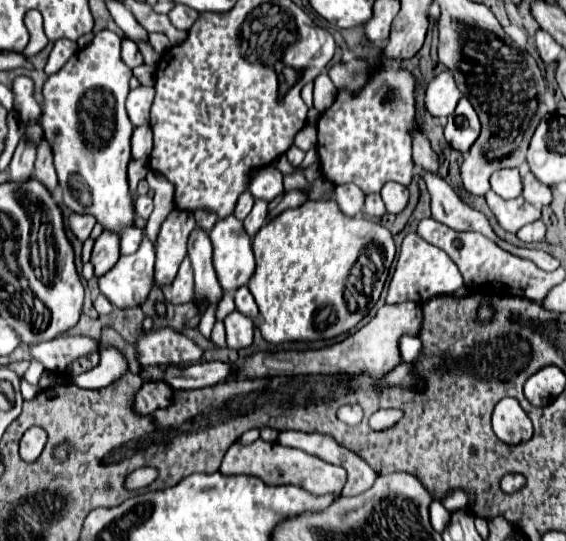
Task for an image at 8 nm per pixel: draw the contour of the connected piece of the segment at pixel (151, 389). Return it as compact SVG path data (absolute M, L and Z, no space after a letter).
M145 381L141 389L135 393L133 411L139 415L149 415L159 407L167 407L171 403L173 389L163 381Z

